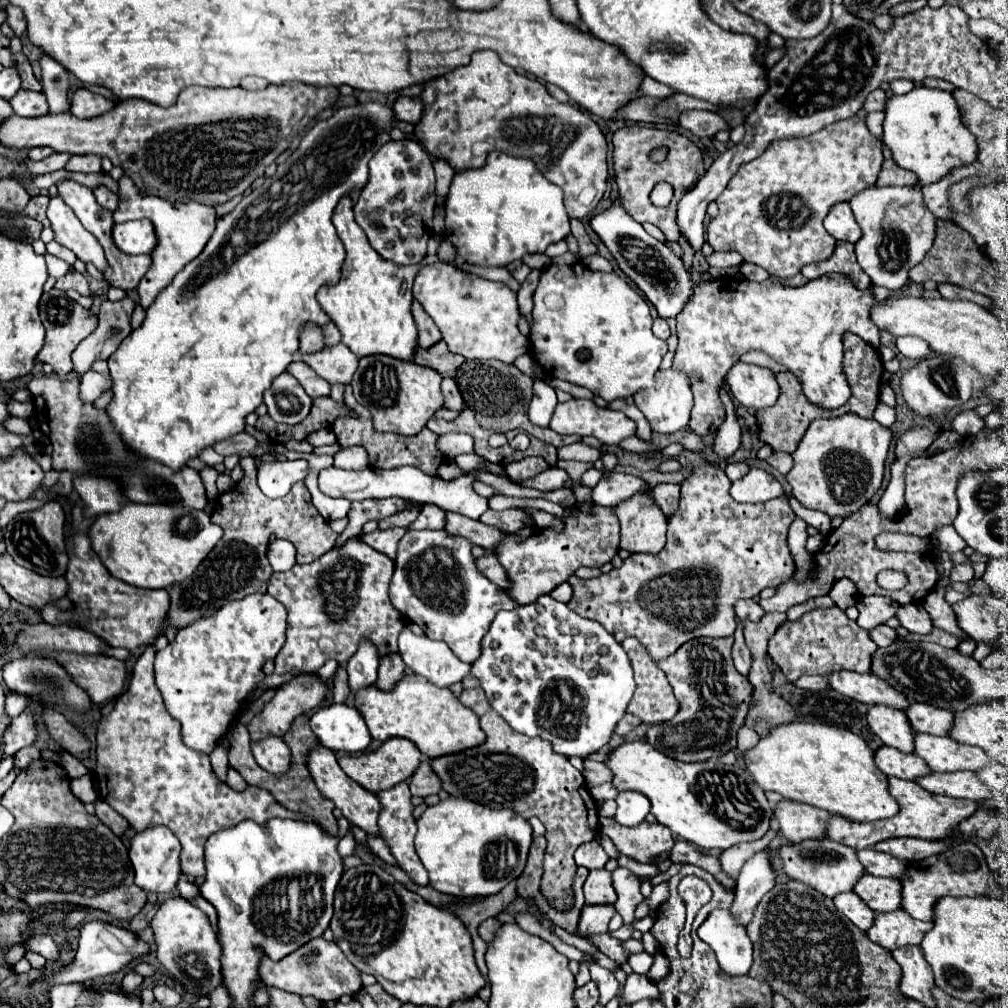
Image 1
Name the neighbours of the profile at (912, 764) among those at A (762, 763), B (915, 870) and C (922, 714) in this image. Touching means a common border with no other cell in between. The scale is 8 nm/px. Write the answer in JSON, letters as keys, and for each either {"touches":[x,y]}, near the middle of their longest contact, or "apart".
{"A":{"touches":[877,766]},"B":"apart","C":"apart"}

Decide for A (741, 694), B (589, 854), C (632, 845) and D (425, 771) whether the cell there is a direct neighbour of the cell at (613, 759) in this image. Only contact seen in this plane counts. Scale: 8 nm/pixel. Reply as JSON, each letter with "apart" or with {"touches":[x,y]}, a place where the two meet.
{"A":{"touches":[675,758]},"B":"apart","C":{"touches":[668,828]},"D":"apart"}

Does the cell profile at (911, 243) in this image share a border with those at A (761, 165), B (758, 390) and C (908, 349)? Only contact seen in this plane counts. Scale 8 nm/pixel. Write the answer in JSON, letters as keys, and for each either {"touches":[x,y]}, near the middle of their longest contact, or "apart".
{"A":{"touches":[862,191]},"B":"apart","C":"apart"}

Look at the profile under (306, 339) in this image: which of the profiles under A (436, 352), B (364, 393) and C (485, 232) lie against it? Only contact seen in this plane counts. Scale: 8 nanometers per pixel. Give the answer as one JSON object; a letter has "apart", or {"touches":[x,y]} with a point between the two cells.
{"A":"apart","B":"apart","C":"apart"}

